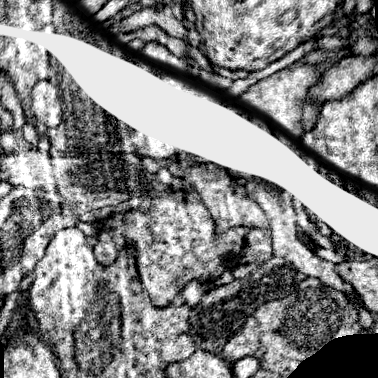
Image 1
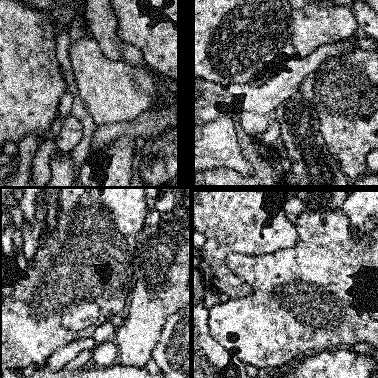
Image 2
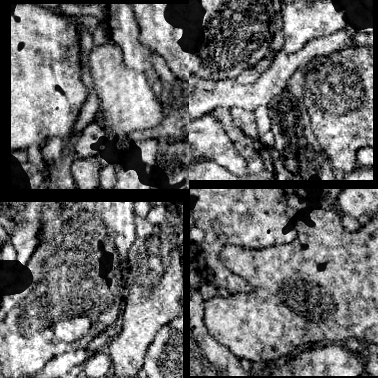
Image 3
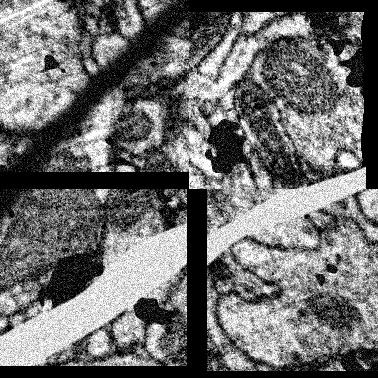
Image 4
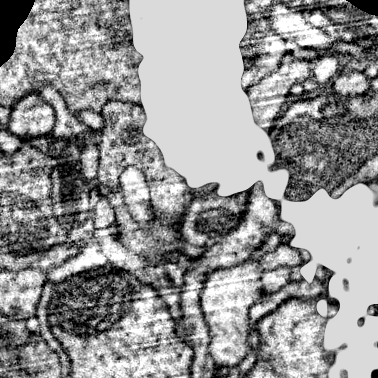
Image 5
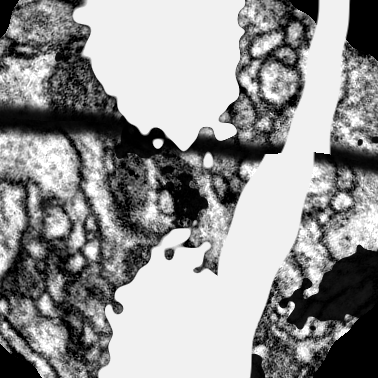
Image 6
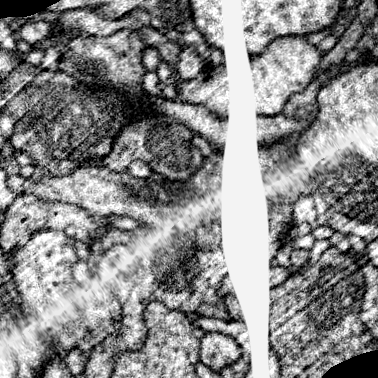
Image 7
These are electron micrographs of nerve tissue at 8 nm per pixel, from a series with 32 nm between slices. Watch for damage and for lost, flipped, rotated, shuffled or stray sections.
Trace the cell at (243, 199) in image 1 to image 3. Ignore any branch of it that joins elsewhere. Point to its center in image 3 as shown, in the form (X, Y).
(185, 163)

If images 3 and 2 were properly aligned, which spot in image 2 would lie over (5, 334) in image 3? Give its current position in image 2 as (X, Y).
(13, 321)

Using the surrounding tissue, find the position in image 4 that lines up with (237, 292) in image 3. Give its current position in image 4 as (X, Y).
(253, 292)

